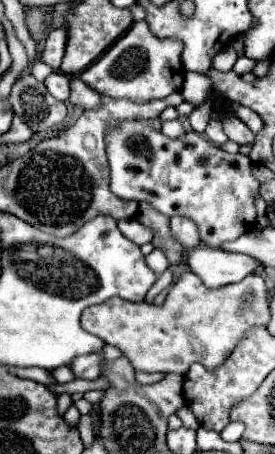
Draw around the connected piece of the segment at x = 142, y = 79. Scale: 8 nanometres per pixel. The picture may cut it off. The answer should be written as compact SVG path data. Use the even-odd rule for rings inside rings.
M137 21L133 27L109 49L105 51L93 65L89 65L79 79L91 85L101 95L109 97L129 97L133 101L149 101L161 99L179 91L183 85L183 65L181 65L181 43L175 39L159 39L149 31L147 21ZM177 57L177 59L165 59Z

